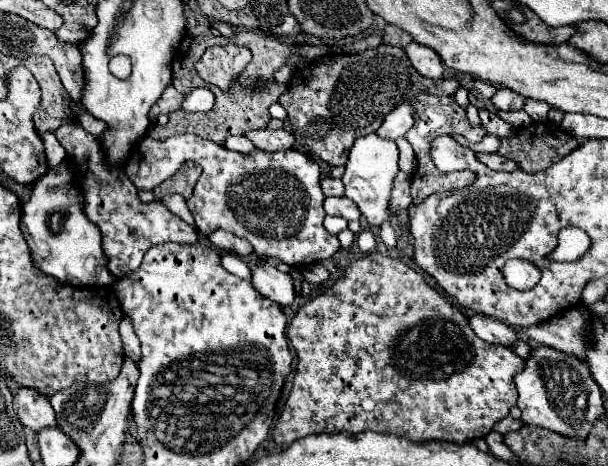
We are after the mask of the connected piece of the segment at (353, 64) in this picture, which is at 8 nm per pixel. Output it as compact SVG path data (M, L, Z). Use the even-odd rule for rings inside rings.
M380 45L354 55L324 55L308 67L298 69L280 103L288 111L288 121L302 153L316 155L328 165L346 165L352 143L358 137L374 133L384 117L400 103L418 93L454 95L460 87L458 79L420 77L400 47Z

